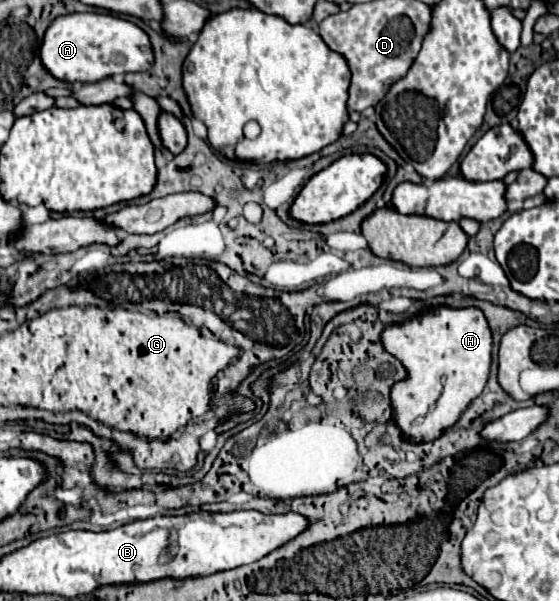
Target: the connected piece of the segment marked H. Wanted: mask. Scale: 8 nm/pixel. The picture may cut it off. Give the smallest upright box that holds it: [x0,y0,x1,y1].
[381,308,491,444]

